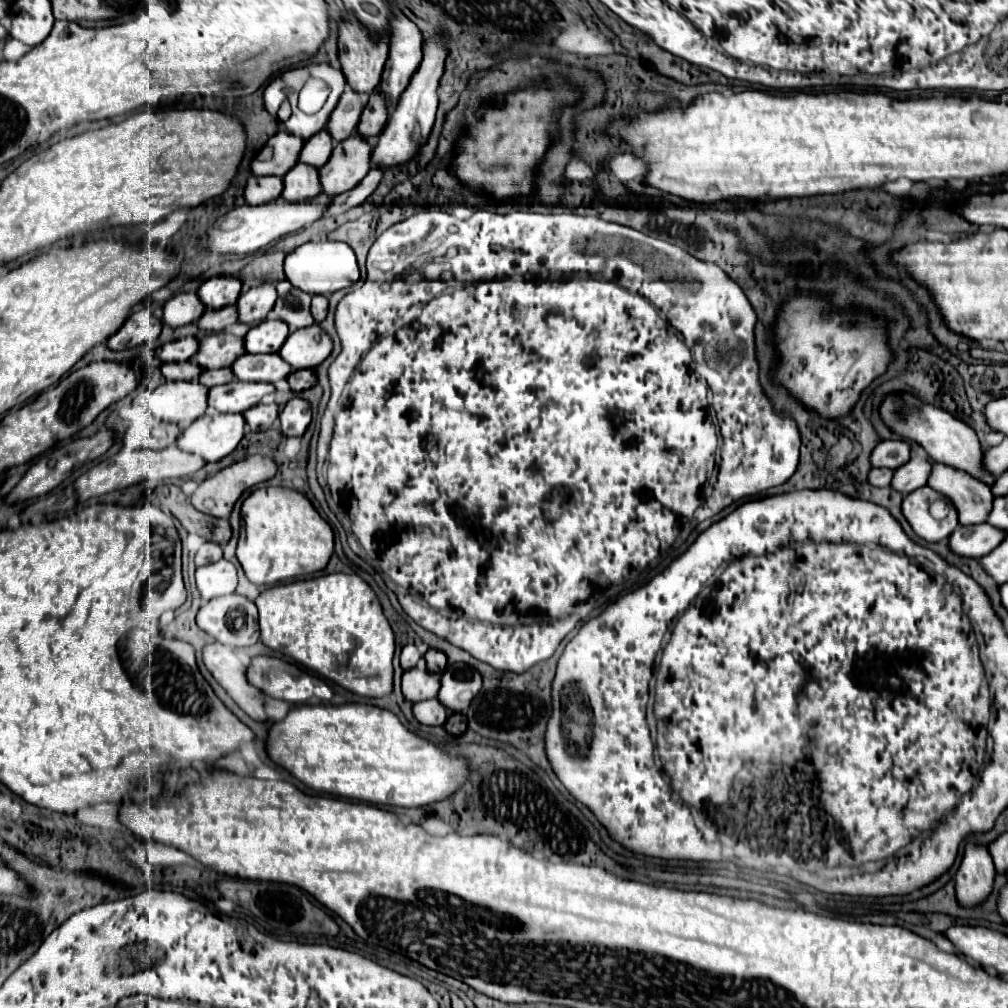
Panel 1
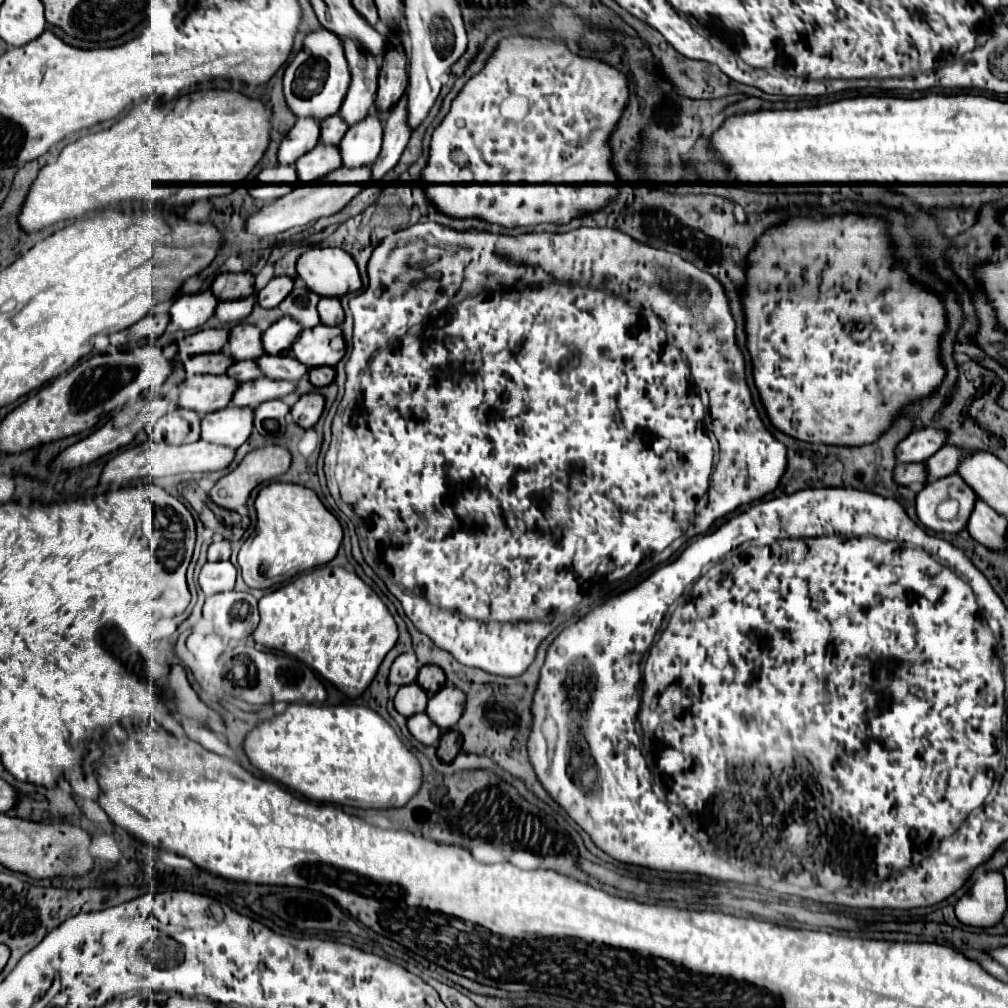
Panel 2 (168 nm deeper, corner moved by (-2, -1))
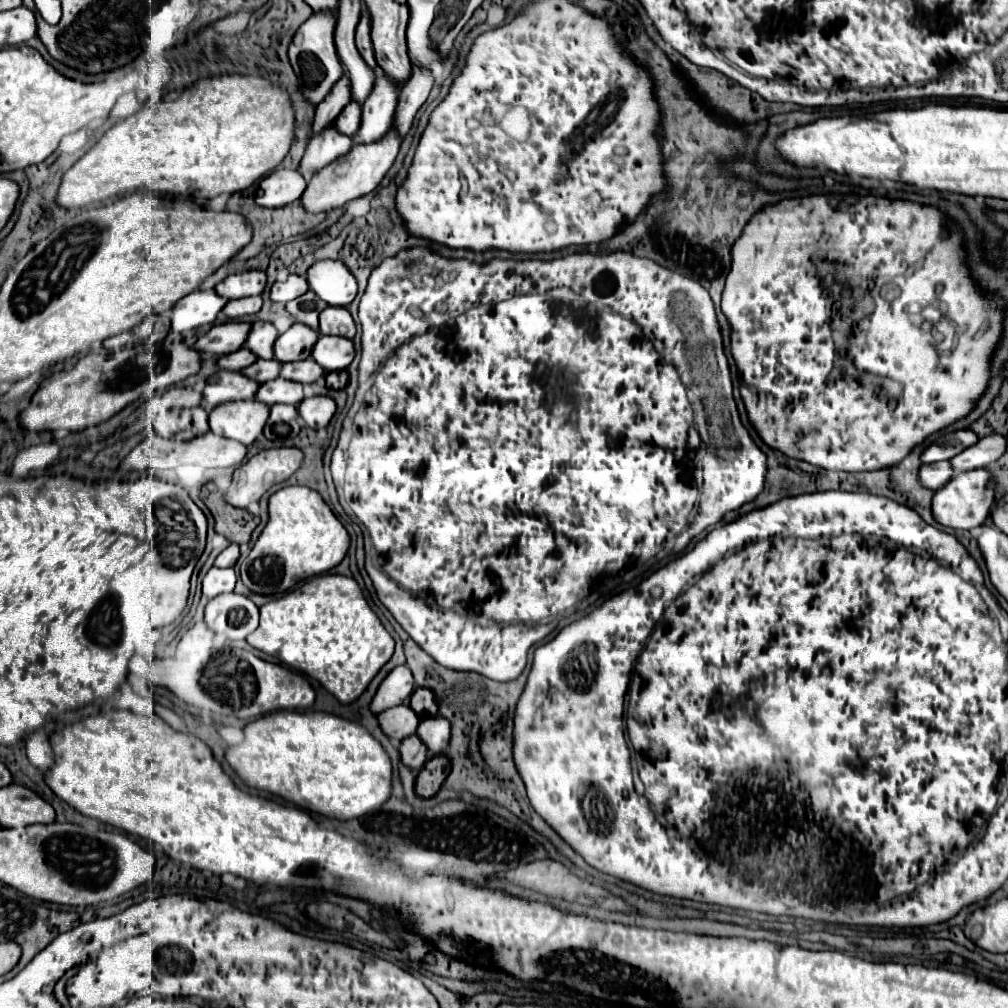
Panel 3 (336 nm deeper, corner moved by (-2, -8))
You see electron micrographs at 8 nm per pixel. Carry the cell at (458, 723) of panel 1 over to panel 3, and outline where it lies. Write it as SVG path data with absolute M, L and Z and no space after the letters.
M446 754L430 758L416 780L416 792L424 798L434 796L450 772L450 758Z

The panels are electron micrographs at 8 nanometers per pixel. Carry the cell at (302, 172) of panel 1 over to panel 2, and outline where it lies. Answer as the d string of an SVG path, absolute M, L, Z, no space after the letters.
M316 145L296 161L300 183L312 183L316 181L316 177L324 177L338 167L340 167L340 147L330 145Z

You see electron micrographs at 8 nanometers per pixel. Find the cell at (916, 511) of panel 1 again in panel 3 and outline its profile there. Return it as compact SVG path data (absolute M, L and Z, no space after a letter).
M972 470L962 472L960 476L954 476L944 488L934 492L932 498L932 516L940 526L954 528L954 530L972 530L980 526L992 506L992 500L996 500L996 490L990 484L992 476L988 470Z

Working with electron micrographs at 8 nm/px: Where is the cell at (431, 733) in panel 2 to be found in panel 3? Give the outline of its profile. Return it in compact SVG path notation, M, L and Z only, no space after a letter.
M412 734L412 736L408 736L408 738L402 740L400 758L402 758L404 764L408 764L412 770L416 770L416 768L420 768L428 760L428 748L420 740L420 736Z

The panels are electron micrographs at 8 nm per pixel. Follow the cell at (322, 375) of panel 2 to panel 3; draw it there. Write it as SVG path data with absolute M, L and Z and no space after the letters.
M340 370L340 372L328 372L326 374L326 386L332 390L342 390L348 382L348 372Z

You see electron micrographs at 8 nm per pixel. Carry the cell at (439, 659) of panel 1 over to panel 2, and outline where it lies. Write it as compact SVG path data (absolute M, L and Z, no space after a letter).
M426 665L426 667L420 669L416 683L418 683L426 693L436 693L436 691L440 691L440 689L446 685L446 677L444 677L444 671L440 671L438 667Z

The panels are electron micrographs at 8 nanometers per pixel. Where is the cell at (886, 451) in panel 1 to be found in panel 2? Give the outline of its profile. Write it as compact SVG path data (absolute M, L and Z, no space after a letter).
M928 427L910 433L900 445L898 445L898 459L902 463L920 463L932 457L940 447L944 447L948 441L948 431L938 427Z

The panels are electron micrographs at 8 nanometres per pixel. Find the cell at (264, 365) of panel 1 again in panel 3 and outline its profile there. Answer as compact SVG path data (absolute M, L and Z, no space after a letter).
M306 358L300 362L288 362L288 364L280 366L280 378L284 378L284 380L312 384L320 376L324 376L324 370L320 366L316 366L316 362L312 358Z

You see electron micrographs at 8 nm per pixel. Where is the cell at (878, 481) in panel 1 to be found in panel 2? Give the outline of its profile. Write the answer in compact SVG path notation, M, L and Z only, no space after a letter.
M898 463L894 471L894 479L900 485L910 485L910 483L920 483L924 485L924 463Z

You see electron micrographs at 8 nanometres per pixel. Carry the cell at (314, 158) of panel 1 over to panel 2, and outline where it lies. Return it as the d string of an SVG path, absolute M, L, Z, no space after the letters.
M336 113L336 117L328 117L328 121L322 121L320 143L324 143L324 145L338 145L346 131L348 131L348 125L344 125L344 119Z

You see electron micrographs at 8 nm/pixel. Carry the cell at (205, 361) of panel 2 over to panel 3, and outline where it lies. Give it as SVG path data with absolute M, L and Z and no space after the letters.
M240 348L232 354L224 354L216 360L216 366L222 370L232 370L232 372L240 372L242 368L246 368L248 364L254 364L256 356L252 356L252 352L248 352L246 348Z

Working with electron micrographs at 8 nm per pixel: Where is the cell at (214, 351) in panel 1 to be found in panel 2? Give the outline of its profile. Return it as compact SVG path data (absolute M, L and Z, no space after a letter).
M238 323L236 327L230 329L228 345L224 347L224 351L236 361L262 357L264 355L264 347L260 345L260 337L262 337L262 331L256 325Z

